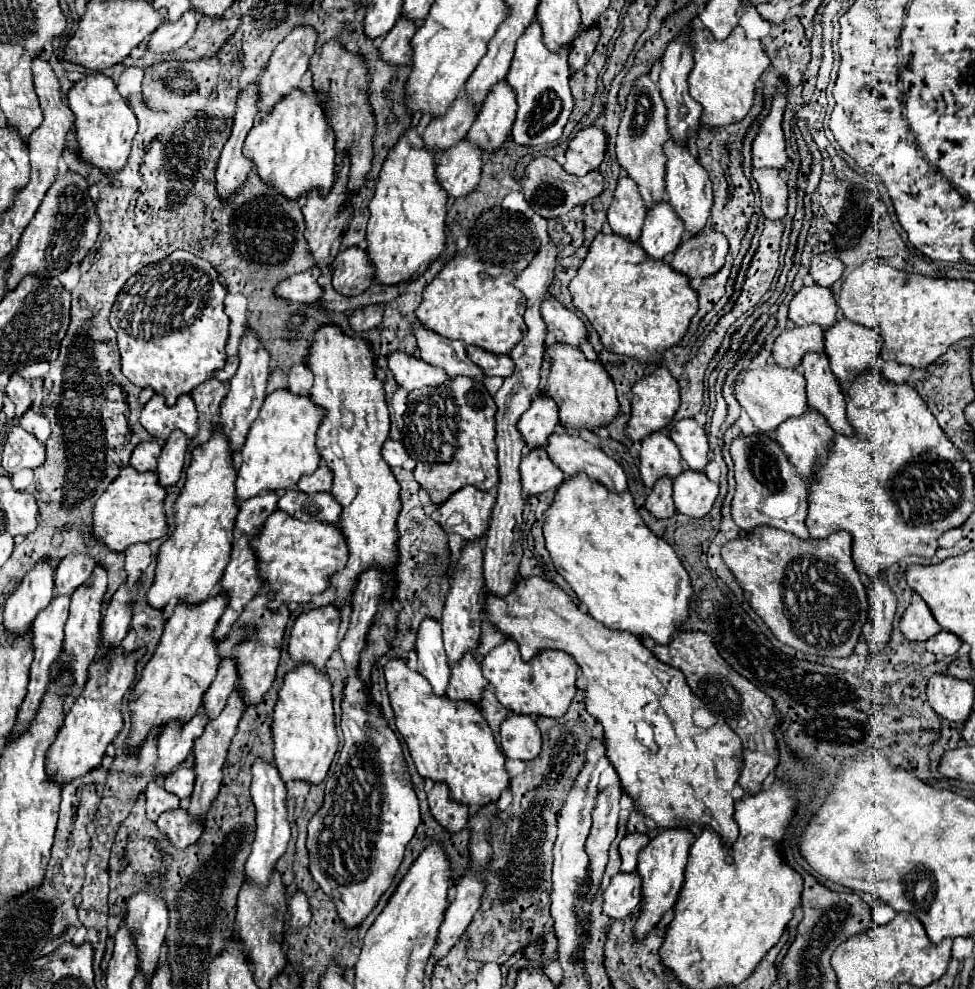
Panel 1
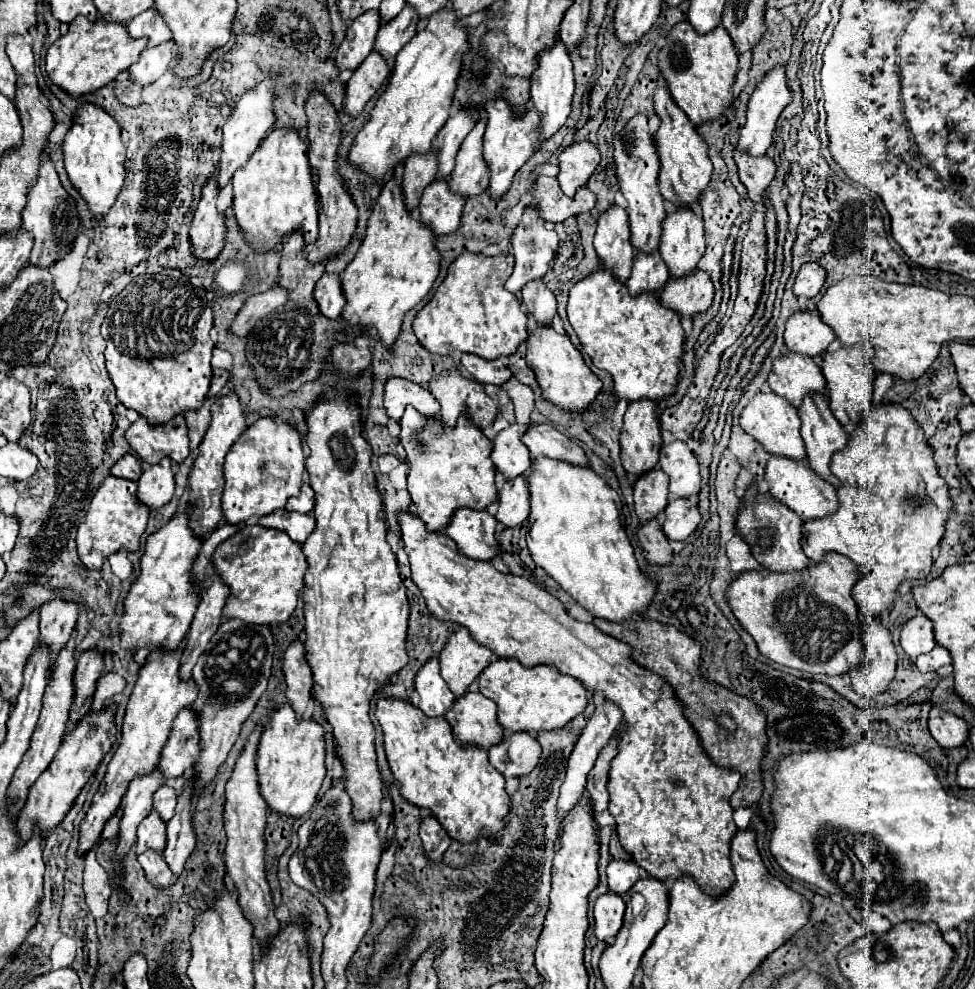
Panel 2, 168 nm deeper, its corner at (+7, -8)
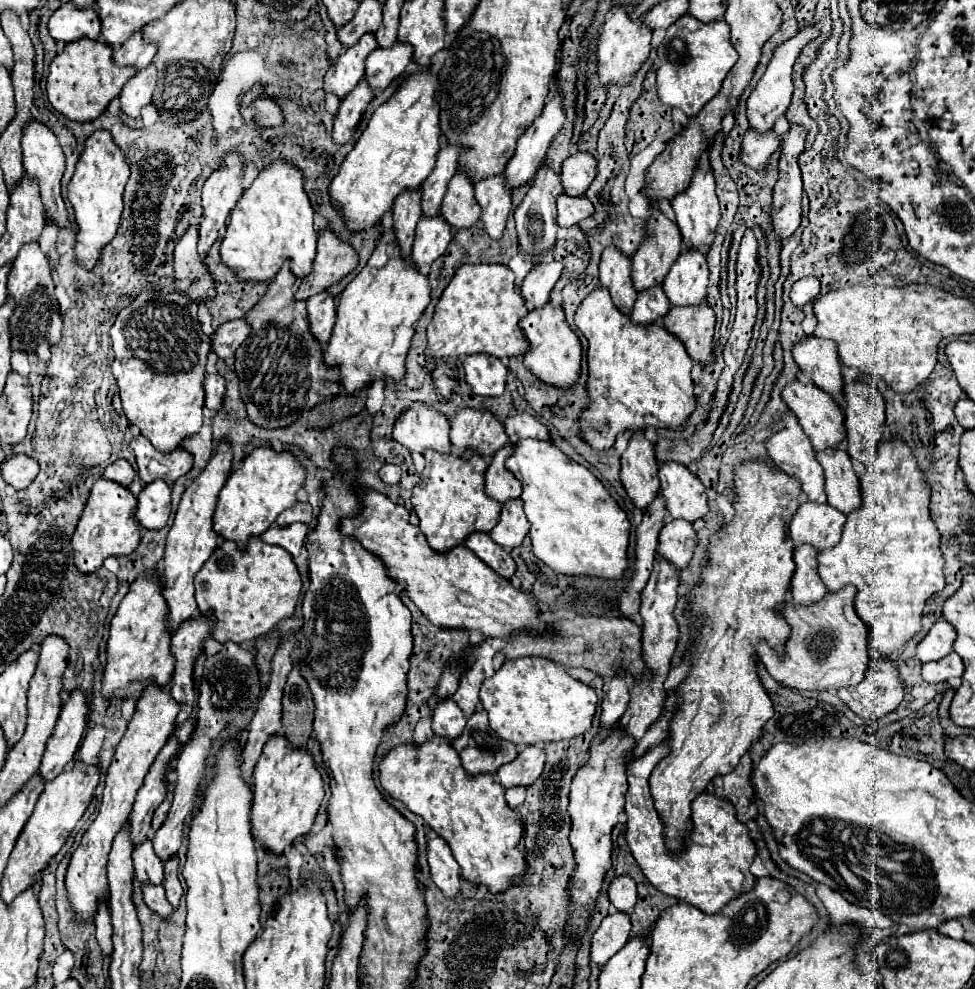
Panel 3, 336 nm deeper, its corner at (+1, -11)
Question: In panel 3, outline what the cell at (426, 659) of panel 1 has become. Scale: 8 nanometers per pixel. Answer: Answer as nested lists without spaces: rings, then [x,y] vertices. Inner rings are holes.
[[[440,699],[432,711],[432,731],[436,735],[442,735],[442,737],[450,737],[450,741],[464,729],[466,725],[466,717],[462,713],[462,709],[456,705],[454,699]]]

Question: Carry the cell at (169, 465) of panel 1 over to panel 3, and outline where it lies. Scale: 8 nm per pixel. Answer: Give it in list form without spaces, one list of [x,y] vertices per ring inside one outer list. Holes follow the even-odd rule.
[[[156,479],[138,495],[138,511],[136,519],[146,529],[160,529],[166,525],[170,515],[170,485],[162,479]]]

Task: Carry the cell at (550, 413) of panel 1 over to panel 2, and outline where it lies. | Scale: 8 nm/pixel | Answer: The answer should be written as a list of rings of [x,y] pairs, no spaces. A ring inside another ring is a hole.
[[[514,422],[508,428],[500,430],[494,440],[492,462],[494,462],[494,468],[506,480],[522,476],[530,468],[530,454],[520,440],[524,432],[526,432],[526,426]]]

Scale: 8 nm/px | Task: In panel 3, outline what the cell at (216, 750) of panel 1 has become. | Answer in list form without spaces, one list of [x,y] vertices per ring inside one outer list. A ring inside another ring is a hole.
[[[170,857],[164,865],[164,887],[166,887],[166,897],[172,903],[172,907],[178,907],[180,897],[182,897],[182,883],[178,879],[178,857]]]

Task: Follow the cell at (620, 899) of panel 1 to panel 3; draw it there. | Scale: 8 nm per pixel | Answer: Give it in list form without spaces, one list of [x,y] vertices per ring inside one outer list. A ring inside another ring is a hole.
[[[614,911],[614,913],[606,915],[592,937],[590,961],[594,961],[596,965],[602,967],[630,939],[630,929],[632,929],[632,925],[630,925],[628,913]]]

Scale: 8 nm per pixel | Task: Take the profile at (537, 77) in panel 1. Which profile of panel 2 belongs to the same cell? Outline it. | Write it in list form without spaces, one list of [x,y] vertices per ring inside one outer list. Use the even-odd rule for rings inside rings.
[[[500,98],[488,102],[486,114],[488,114],[486,116],[488,126],[486,126],[486,134],[484,134],[484,152],[482,152],[486,158],[486,166],[490,166],[490,182],[488,182],[486,190],[488,190],[490,198],[498,200],[510,190],[510,182],[512,182],[514,174],[538,150],[540,118],[530,104],[528,104],[528,112],[524,116],[514,118],[514,112],[508,108],[506,100],[500,100]]]

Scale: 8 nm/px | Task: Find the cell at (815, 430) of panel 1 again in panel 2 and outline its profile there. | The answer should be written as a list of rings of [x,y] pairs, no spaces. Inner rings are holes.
[[[770,456],[768,464],[766,464],[766,476],[764,480],[770,486],[770,496],[776,498],[778,502],[782,502],[784,506],[788,506],[790,510],[794,510],[802,522],[808,520],[818,520],[818,518],[826,518],[830,514],[834,514],[838,510],[838,498],[836,498],[836,490],[824,482],[820,476],[816,476],[810,468],[808,462],[794,462],[782,456]]]

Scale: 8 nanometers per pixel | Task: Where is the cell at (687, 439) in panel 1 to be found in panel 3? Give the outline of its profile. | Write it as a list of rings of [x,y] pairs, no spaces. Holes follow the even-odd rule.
[[[666,461],[660,467],[662,495],[666,497],[666,509],[674,519],[696,521],[708,513],[706,489],[698,475],[686,465]]]

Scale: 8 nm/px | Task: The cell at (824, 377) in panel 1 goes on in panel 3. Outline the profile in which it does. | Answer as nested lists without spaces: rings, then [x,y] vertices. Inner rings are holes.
[[[840,445],[840,447],[828,447],[824,451],[816,451],[816,461],[824,469],[828,503],[840,509],[842,513],[854,511],[862,501],[862,493],[860,493],[860,481],[854,473],[846,449]]]

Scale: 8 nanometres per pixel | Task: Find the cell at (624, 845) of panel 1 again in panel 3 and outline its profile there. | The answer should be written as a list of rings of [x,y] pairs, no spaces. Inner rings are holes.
[[[628,875],[616,877],[608,887],[608,897],[618,911],[628,913],[636,905],[636,881]]]

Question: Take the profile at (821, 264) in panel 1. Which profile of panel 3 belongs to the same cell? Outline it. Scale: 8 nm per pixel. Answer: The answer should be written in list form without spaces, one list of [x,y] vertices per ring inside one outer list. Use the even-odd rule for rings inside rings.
[[[804,277],[792,285],[790,299],[796,307],[802,307],[808,301],[814,301],[818,293],[820,293],[820,281],[816,277]]]

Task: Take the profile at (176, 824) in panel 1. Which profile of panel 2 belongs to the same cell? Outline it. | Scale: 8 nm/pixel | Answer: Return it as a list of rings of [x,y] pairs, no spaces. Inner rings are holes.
[[[146,850],[144,854],[138,856],[138,862],[146,874],[146,880],[150,880],[150,884],[154,888],[166,888],[174,882],[172,878],[172,872],[162,856],[162,852],[152,852],[152,850]]]

